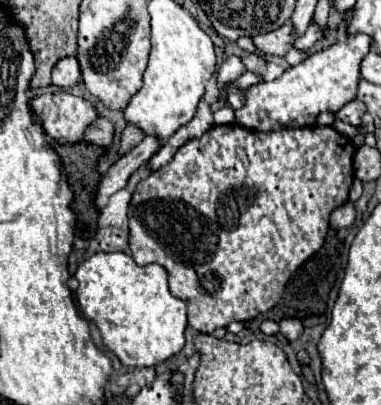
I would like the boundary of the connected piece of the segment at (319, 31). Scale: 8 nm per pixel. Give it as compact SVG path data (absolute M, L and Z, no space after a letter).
M310 20L308 28L306 28L306 32L304 32L304 36L296 38L294 46L300 48L300 50L308 50L308 48L312 48L312 46L314 46L318 40L322 40L322 38L326 38L326 28L318 26L314 20Z

